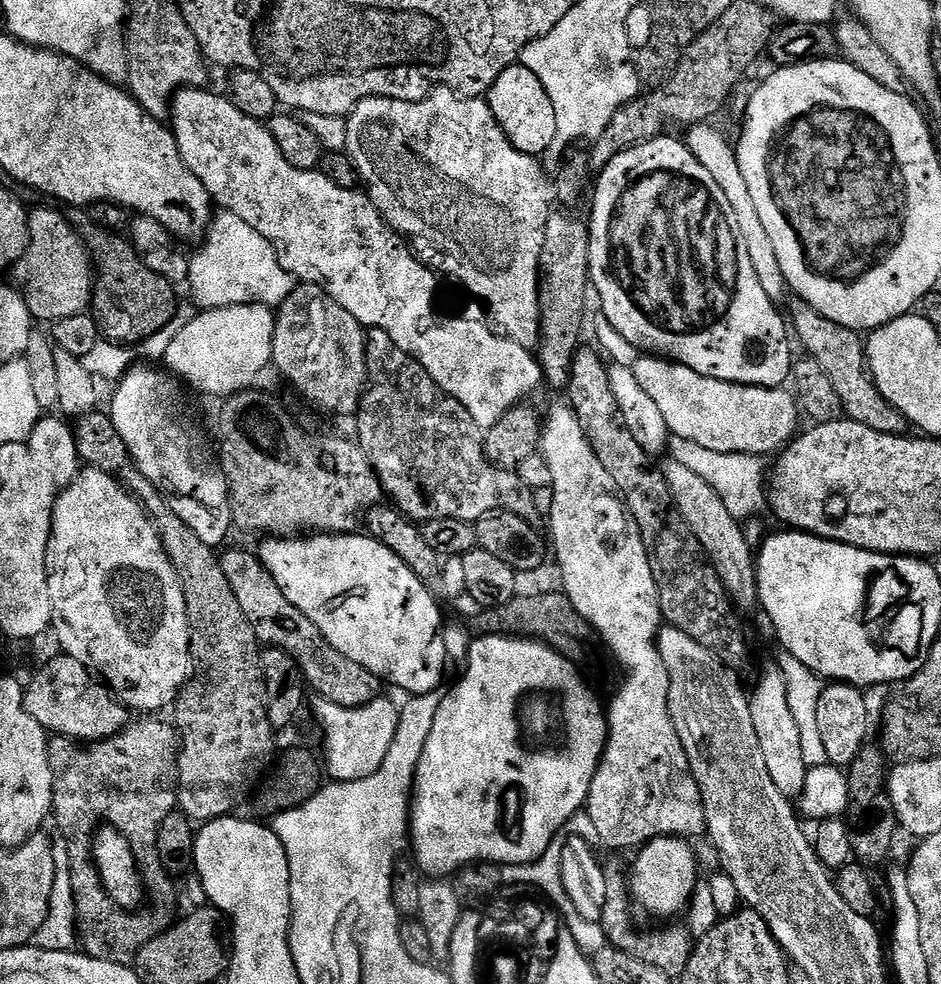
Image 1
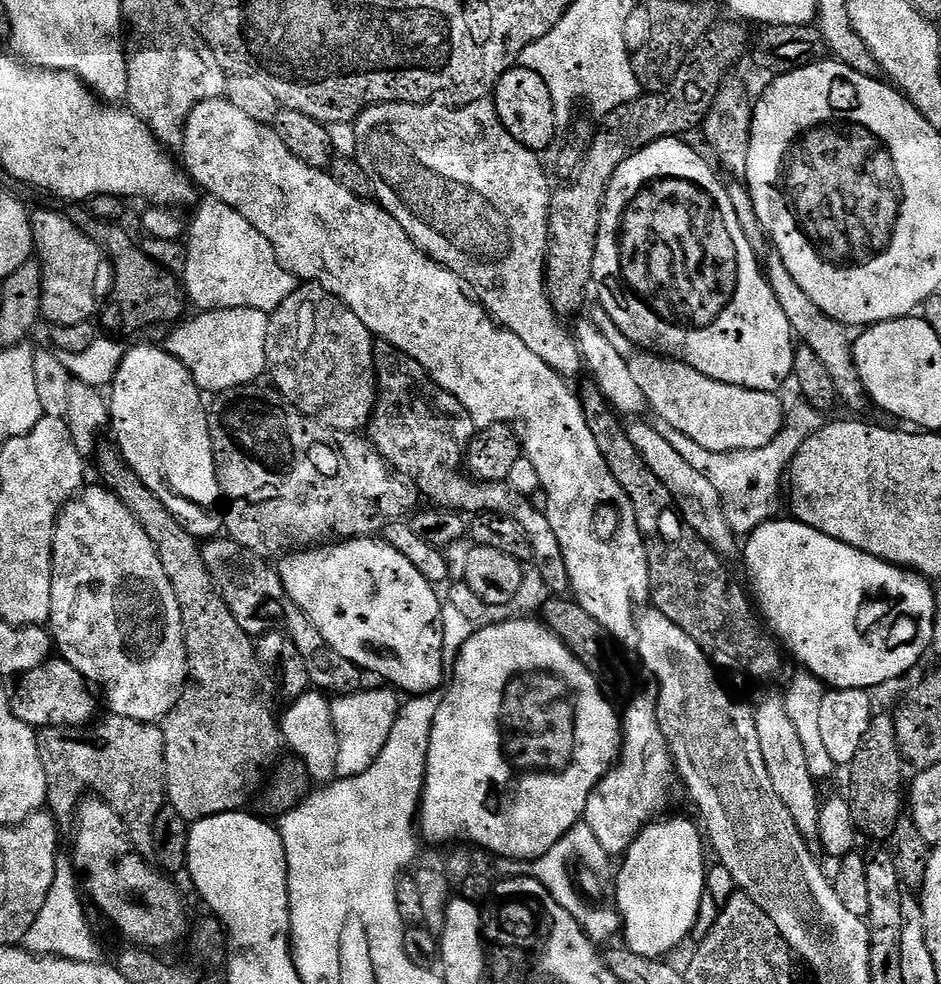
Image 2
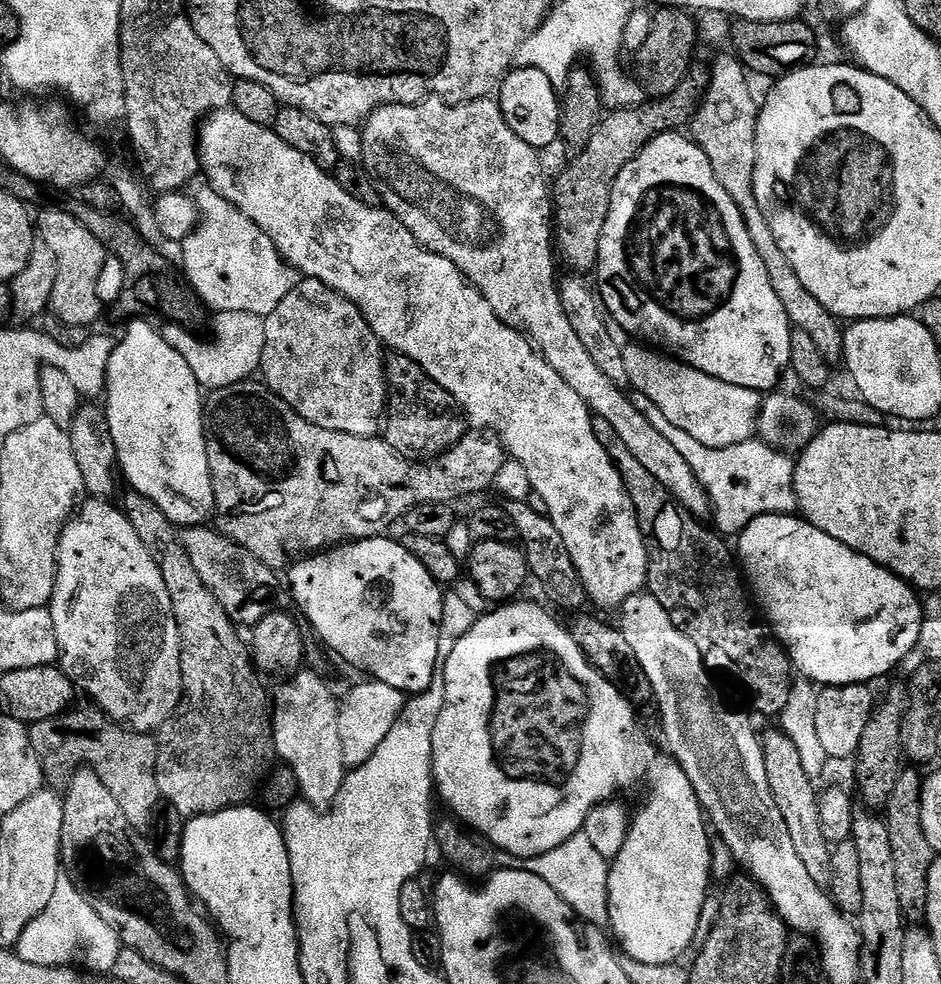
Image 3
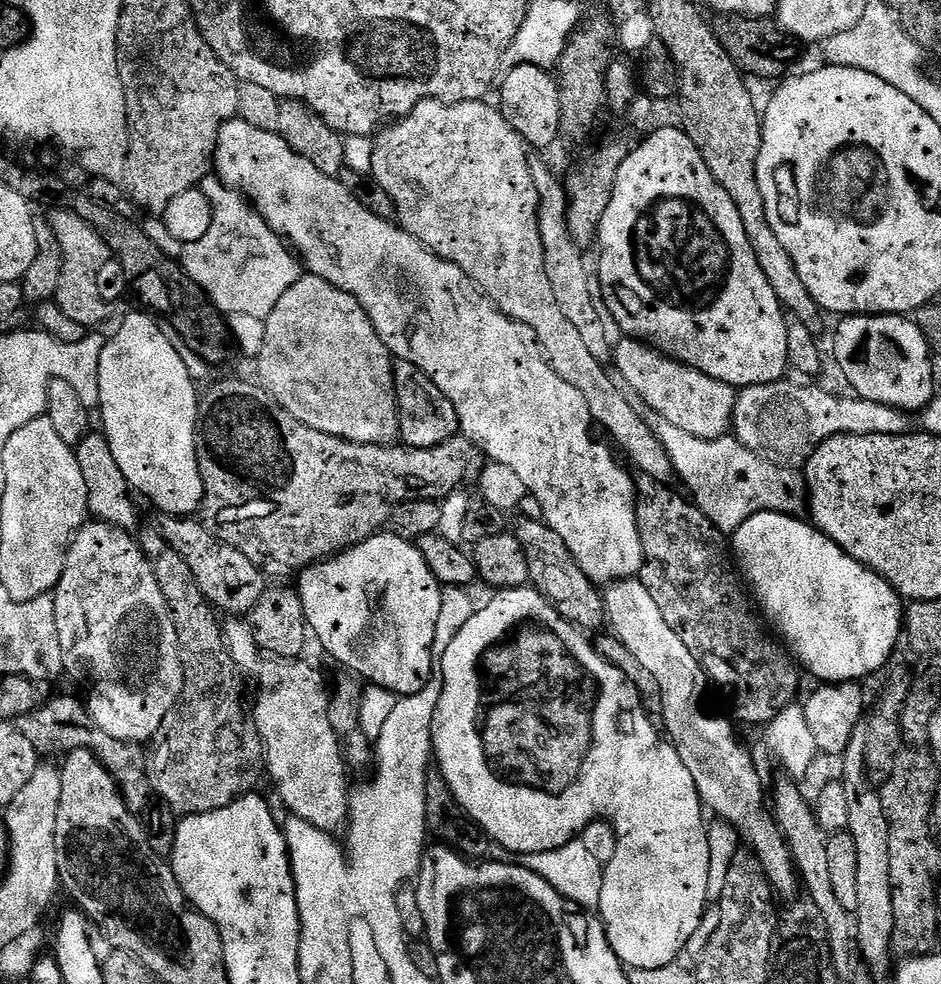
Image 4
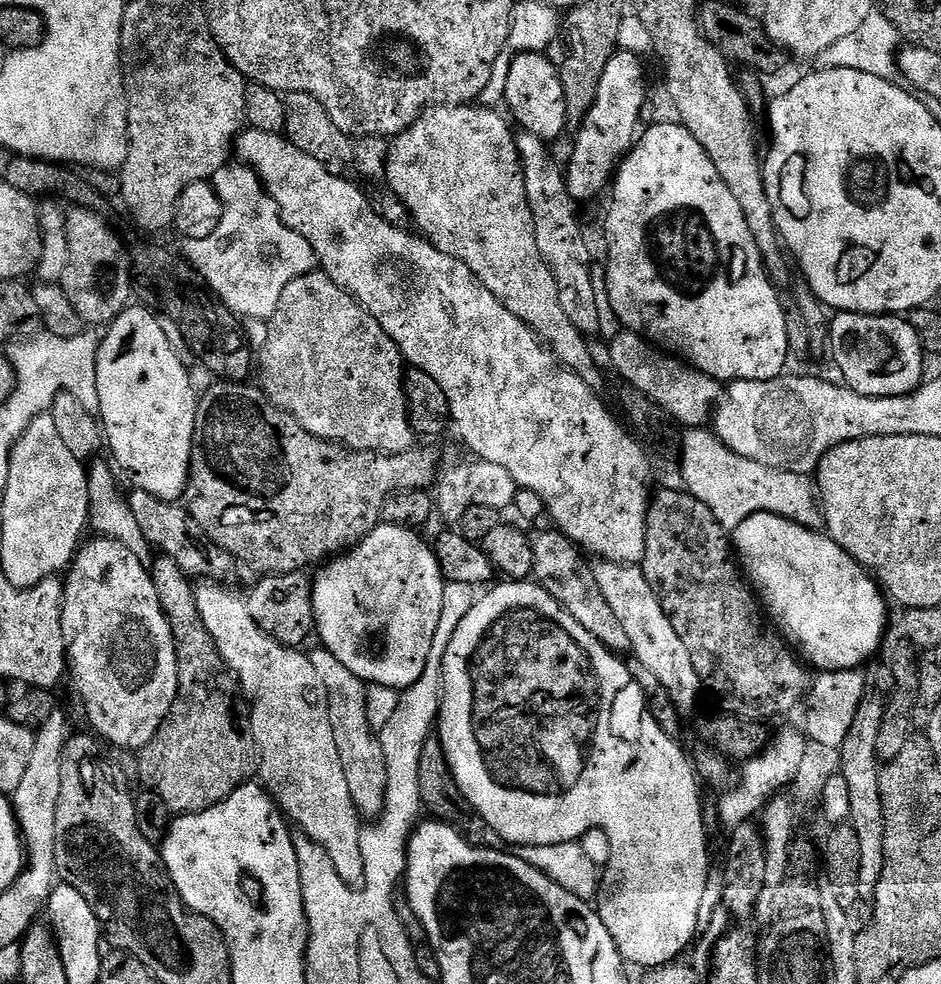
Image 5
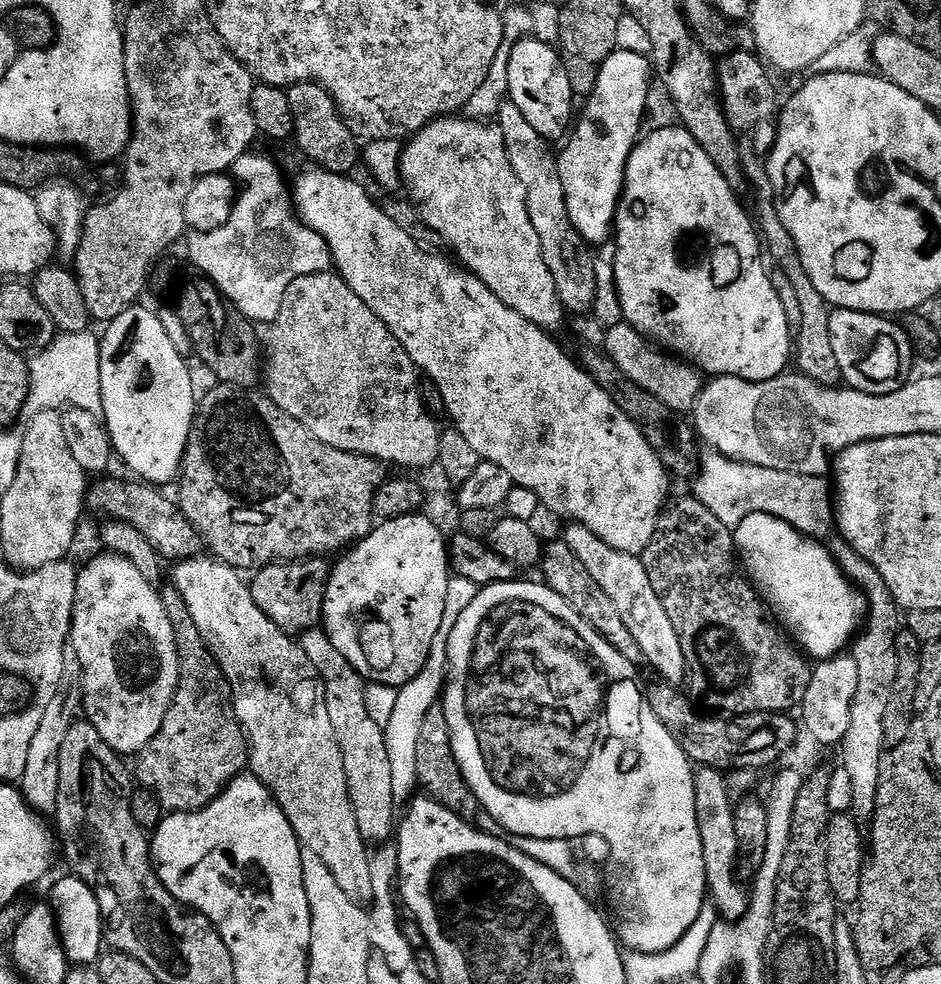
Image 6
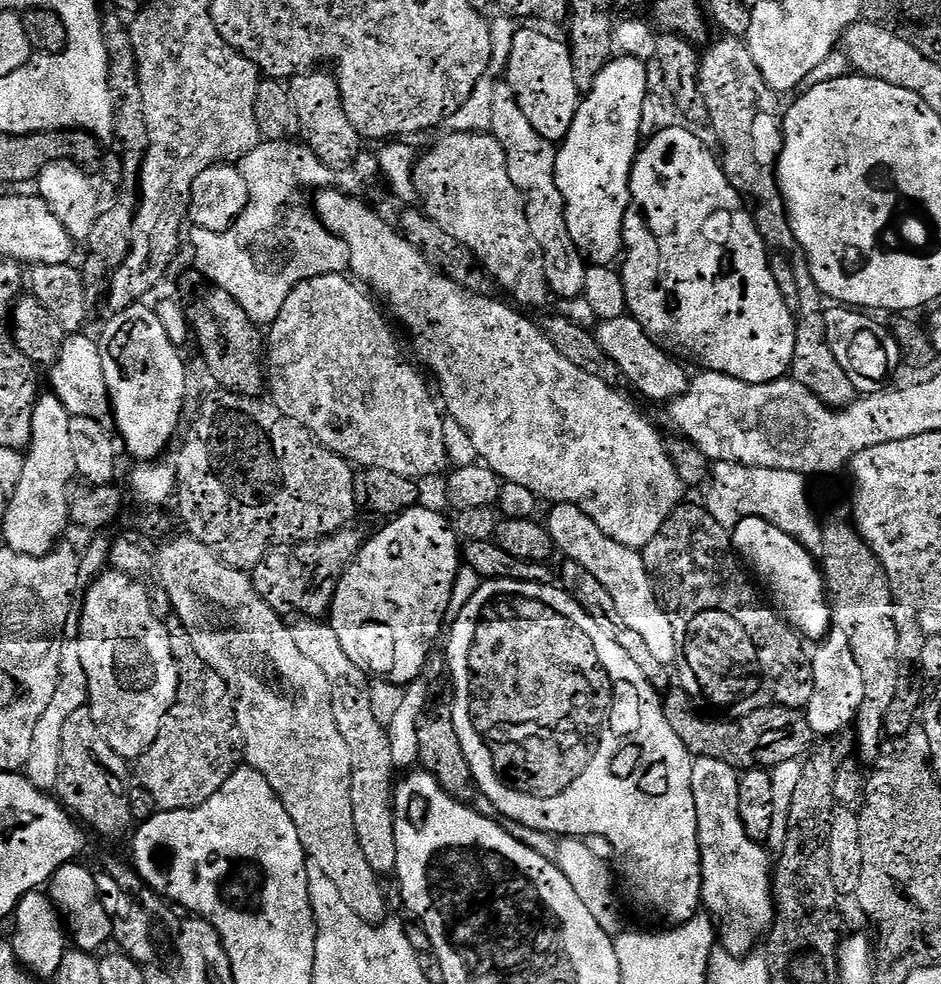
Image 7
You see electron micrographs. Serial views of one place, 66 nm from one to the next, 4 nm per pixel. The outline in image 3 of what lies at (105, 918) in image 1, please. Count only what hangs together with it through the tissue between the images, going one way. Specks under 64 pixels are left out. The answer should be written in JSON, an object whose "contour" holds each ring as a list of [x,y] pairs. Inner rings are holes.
{"contour":[[[95,706],[73,707],[54,718],[27,725],[30,746],[42,766],[45,777],[63,785],[81,766],[91,768],[102,778],[106,790],[114,794],[126,822],[144,830],[152,823],[152,812],[162,797],[156,781],[156,740],[143,732],[134,732],[127,726],[110,722]]]}

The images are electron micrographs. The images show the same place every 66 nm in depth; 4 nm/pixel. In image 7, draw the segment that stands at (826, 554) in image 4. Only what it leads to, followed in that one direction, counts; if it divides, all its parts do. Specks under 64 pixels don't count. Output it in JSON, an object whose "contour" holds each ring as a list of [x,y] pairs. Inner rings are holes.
{"contour":[[[761,517],[744,518],[731,529],[730,535],[733,549],[742,557],[743,563],[745,560],[756,571],[757,578],[764,583],[763,591],[766,596],[768,591],[767,599],[777,613],[805,641],[823,641],[826,636],[824,630],[830,626],[829,605],[826,603],[825,580],[813,556],[790,534]]]}

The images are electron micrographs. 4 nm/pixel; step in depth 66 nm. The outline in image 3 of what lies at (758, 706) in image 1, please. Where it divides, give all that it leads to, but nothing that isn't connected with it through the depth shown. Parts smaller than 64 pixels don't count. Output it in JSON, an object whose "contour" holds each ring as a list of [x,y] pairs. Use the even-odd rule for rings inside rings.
{"contour":[[[783,731],[763,733],[764,757],[766,758],[766,779],[770,781],[770,794],[774,794],[774,802],[778,806],[778,814],[782,814],[782,822],[786,824],[786,834],[790,834],[790,843],[798,853],[798,859],[806,866],[810,878],[821,886],[830,882],[830,858],[832,848],[822,834],[822,825],[818,819],[820,797],[815,788],[813,777],[802,766],[802,760],[794,742],[784,735]]]}

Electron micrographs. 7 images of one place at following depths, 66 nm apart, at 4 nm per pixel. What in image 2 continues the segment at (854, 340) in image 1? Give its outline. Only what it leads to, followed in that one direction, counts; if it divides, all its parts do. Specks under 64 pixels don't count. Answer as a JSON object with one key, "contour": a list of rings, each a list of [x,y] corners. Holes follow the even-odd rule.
{"contour":[[[775,254],[769,256],[768,264],[766,260],[768,285],[770,290],[774,290],[774,298],[778,298],[778,306],[782,306],[793,333],[803,347],[814,350],[814,354],[818,354],[818,358],[822,358],[822,363],[826,365],[826,371],[830,373],[830,378],[834,378],[839,403],[853,408],[856,411],[853,413],[863,413],[860,411],[863,410],[864,404],[866,405],[866,393],[856,369],[856,360],[852,357],[854,340],[851,335],[848,337],[849,325],[840,324],[834,318],[830,318],[830,314],[818,310],[818,306],[814,306],[814,302],[806,295],[806,290],[802,290],[802,286],[798,286],[798,282],[794,282],[794,274],[790,274],[790,270],[786,270],[786,262],[782,262],[782,258]]]}

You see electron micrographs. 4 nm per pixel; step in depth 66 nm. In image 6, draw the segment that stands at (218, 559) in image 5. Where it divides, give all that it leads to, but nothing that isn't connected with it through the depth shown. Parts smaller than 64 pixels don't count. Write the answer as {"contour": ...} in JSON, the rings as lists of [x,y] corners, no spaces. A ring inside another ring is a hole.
{"contour":[[[100,480],[91,485],[86,493],[86,508],[96,516],[108,516],[109,521],[129,524],[150,544],[165,561],[179,562],[199,557],[202,541],[192,525],[180,513],[175,499],[167,500],[163,491],[143,482],[123,484],[120,480]]]}

